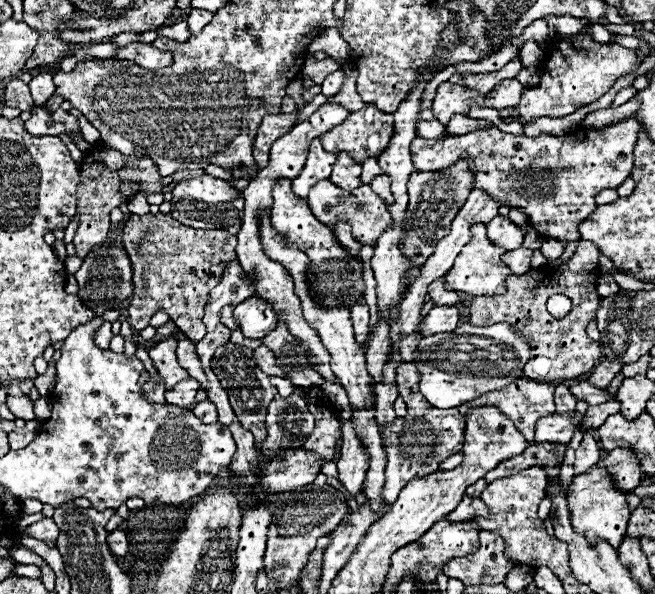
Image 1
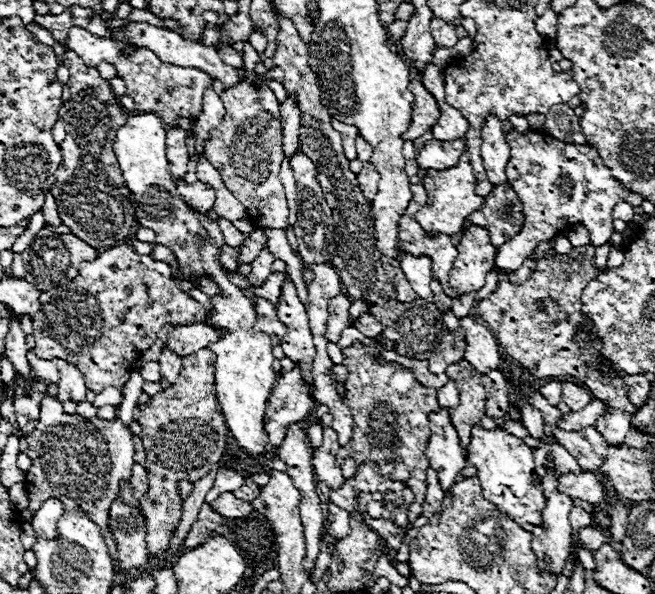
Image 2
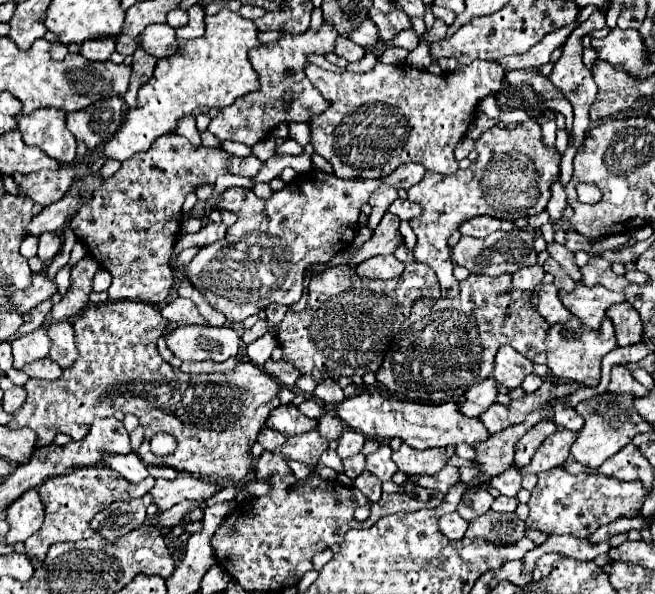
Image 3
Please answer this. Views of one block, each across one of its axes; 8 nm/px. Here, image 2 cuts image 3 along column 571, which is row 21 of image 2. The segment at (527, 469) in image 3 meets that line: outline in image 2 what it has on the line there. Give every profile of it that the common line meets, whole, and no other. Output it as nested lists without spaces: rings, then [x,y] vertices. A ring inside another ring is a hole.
[[[432,18],[432,38],[438,46],[444,46],[444,48],[452,48],[458,38],[456,38],[456,24],[450,24],[450,22],[444,22],[440,18]]]

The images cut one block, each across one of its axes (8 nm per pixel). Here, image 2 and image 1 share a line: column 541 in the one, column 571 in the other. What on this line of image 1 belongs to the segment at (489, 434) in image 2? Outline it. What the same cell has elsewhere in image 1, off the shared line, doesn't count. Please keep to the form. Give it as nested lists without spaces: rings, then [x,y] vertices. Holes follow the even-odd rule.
[[[592,466],[590,470],[576,474],[572,480],[572,486],[568,490],[568,510],[570,510],[570,522],[578,532],[586,532],[588,540],[594,542],[594,538],[602,538],[610,542],[614,548],[620,546],[626,526],[630,520],[626,494],[616,488],[610,472],[606,468]]]

